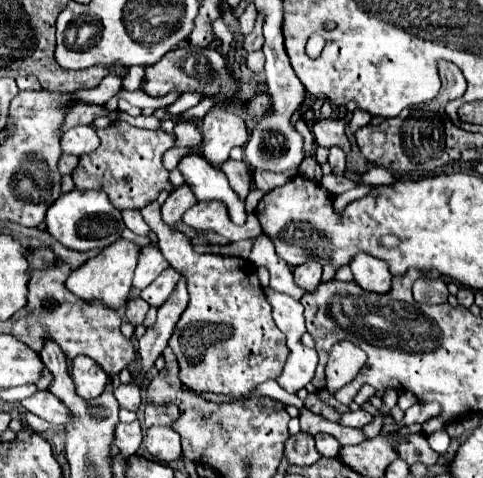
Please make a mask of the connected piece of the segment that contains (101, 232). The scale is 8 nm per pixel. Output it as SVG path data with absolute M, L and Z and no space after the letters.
M72 190L62 194L46 214L46 230L52 238L56 238L62 246L78 252L86 252L92 248L106 248L112 242L122 238L124 222L120 210L108 202L108 194L100 190Z

